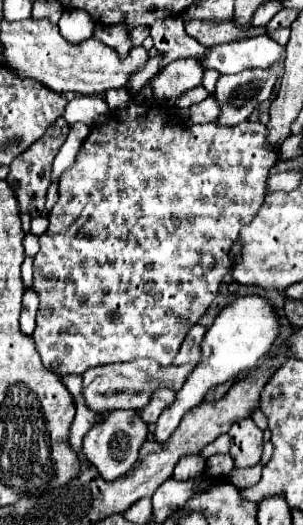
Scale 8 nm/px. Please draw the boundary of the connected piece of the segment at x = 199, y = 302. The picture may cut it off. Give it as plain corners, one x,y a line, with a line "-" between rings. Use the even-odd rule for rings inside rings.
131,103
131,107
125,109
125,111
113,111
105,123
97,125
95,129
91,129
91,133
87,135
87,139
83,141
83,145
81,145
81,149
79,149
79,153
77,153
77,159
75,159
73,167
71,167
69,171
65,171
63,177
61,177
61,181
59,181
59,199
57,199
55,207
49,211
49,215
47,215
47,219
49,219
47,231
39,237
41,249
39,249
39,253
35,255
35,261
33,261
33,287
35,287
37,293
39,293
39,311
37,311
37,327
35,327
35,333
33,333
33,341
35,341
35,347
37,347
39,355
41,355
41,359
43,359
43,365
45,365
49,371
57,373
57,375
65,375
65,373
79,373
79,375
81,375
81,373
85,373
85,369
91,369
91,367
109,365
109,363
123,363
123,361
133,361
133,359
143,359
143,357
155,359
155,361
161,363
161,365
171,365
173,359
175,359
175,355
177,355
177,351
179,351
179,345
183,343
183,337
185,337
185,335
189,333
189,329
199,321
199,317
207,311
207,307
211,305
211,301
213,301
215,295
217,295
217,289
219,289
221,279
233,269
231,247
239,241
239,229
241,229
241,225
245,225
249,219
253,219
253,217
257,215
257,211
261,209
261,205
263,205
263,201
265,201
265,181
267,181
271,169
273,169
275,163
277,163
277,153
271,149
271,145
269,145
269,141
267,141
267,133
269,133
269,131
267,131
267,127
265,127
263,123
245,121
245,123
235,125
235,127
231,127
231,129
225,129
225,127
215,125
215,123
205,123
205,125
183,125
183,123
177,123
177,125
173,125
173,123
171,123
171,113
169,113
169,111
165,113
163,109
159,109
157,103
153,103
155,107
151,107
151,105
149,105
149,107
143,107
143,105
135,105
135,107
133,107
133,105
135,105
135,103

